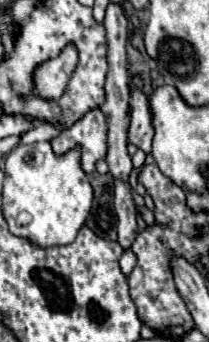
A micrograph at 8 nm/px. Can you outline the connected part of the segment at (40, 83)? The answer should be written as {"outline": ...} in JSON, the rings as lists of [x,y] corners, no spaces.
{"outline":[[[66,45],[58,57],[42,61],[34,69],[34,75],[32,75],[34,89],[30,95],[26,95],[26,99],[30,97],[40,97],[46,101],[60,99],[76,67],[78,67],[78,49],[74,45]]]}

